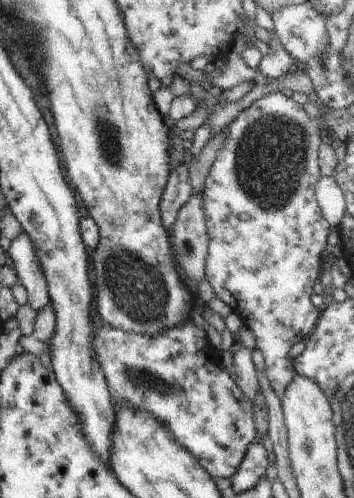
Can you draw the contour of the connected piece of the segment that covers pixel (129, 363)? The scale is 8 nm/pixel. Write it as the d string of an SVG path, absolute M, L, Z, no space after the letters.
M188 320L159 335L139 335L110 325L94 326L93 347L104 373L114 407L118 404L151 412L175 436L180 446L194 455L212 478L231 479L244 460L247 448L257 440L252 403L221 364L221 356L208 341L206 331Z

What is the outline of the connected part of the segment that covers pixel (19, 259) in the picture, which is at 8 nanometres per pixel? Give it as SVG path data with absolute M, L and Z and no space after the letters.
M23 232L18 239L11 240L9 254L12 257L20 284L26 288L27 304L34 311L41 311L50 302L49 292L31 238Z

